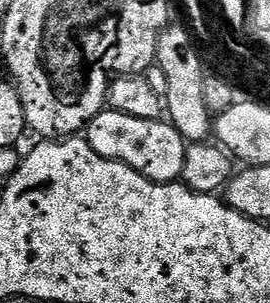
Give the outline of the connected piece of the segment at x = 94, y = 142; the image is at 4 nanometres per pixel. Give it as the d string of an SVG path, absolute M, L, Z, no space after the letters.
M104 109L87 123L85 138L93 153L109 161L129 165L129 169L141 173L149 181L174 183L183 178L188 142L169 121L145 121L145 117L129 117L129 113Z

